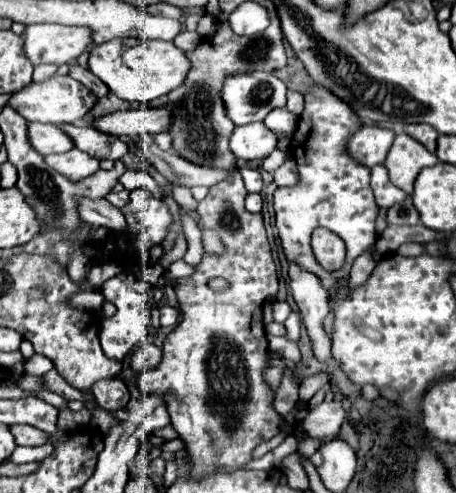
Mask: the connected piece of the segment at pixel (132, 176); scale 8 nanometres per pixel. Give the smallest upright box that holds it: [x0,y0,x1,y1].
[119,170,167,200]

